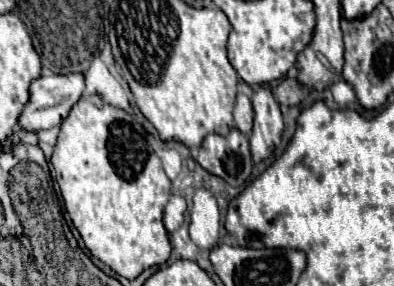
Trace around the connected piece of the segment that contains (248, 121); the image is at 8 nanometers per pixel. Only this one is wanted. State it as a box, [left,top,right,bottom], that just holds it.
[234,94,254,134]

